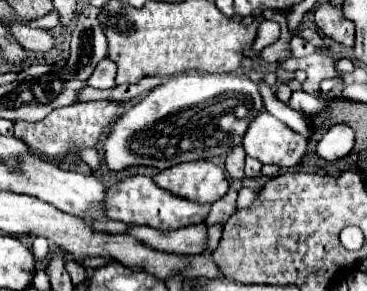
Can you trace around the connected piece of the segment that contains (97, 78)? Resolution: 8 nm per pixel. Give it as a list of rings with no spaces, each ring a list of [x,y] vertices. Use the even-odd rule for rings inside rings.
[[[104,58],[102,62],[98,62],[98,66],[94,68],[94,72],[86,80],[86,84],[96,90],[110,90],[116,86],[114,76],[116,76],[116,64],[110,58]]]

